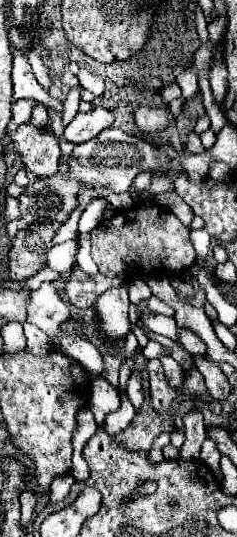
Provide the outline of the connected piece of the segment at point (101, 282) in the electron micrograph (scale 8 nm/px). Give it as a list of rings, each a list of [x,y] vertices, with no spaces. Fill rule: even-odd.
[[[134,206],[132,210],[118,212],[114,218],[104,220],[96,226],[96,230],[92,230],[92,258],[98,264],[98,274],[88,276],[78,266],[74,266],[74,272],[64,286],[64,298],[78,308],[90,308],[96,304],[96,298],[102,296],[108,288],[128,282],[128,266],[136,266],[148,274],[174,274],[190,268],[196,260],[196,254],[190,244],[188,230],[190,228],[174,218],[172,212],[158,206]]]

